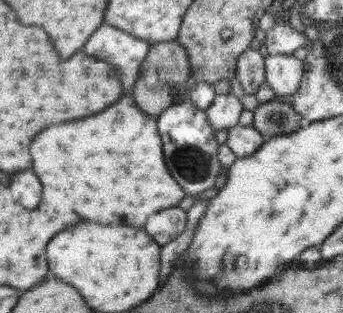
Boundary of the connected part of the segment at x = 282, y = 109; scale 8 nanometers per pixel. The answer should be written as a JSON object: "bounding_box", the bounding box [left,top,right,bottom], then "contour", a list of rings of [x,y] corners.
{"bounding_box":[253,101,302,139],"contour":[[[280,101],[261,103],[253,112],[254,126],[266,139],[287,135],[302,127],[301,115],[293,111],[293,105]]]}

